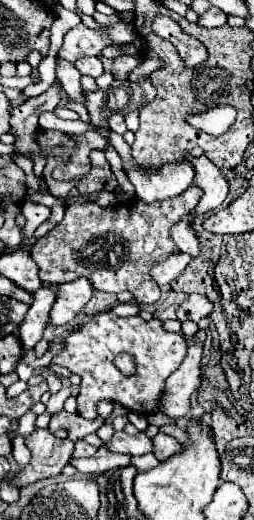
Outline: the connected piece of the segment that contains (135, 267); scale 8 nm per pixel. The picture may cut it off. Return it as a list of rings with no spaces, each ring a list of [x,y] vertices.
[[[190,186],[180,198],[154,202],[152,206],[144,206],[140,200],[108,208],[100,208],[98,204],[66,204],[64,220],[32,248],[42,282],[64,284],[86,276],[96,290],[116,294],[128,290],[138,304],[158,302],[160,286],[154,282],[150,270],[158,262],[180,254],[172,240],[172,226],[196,208],[198,198],[200,190]]]

